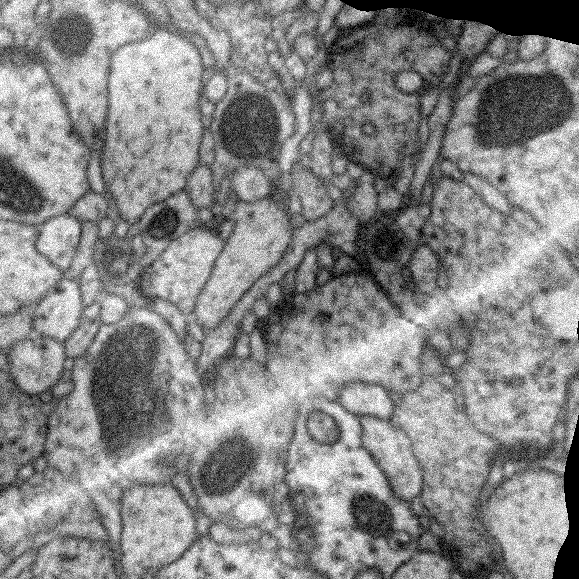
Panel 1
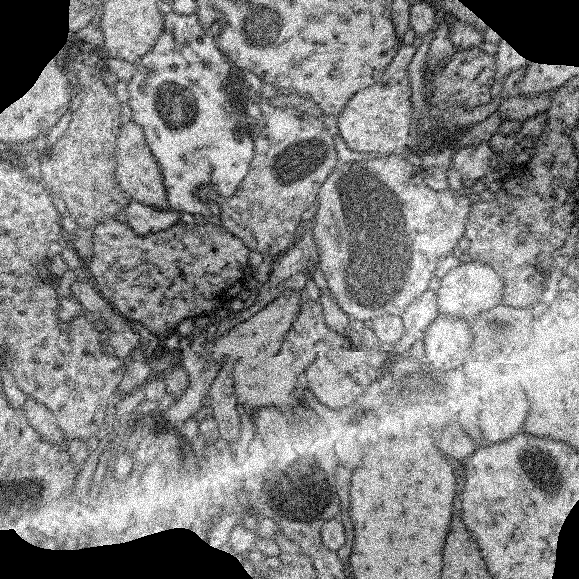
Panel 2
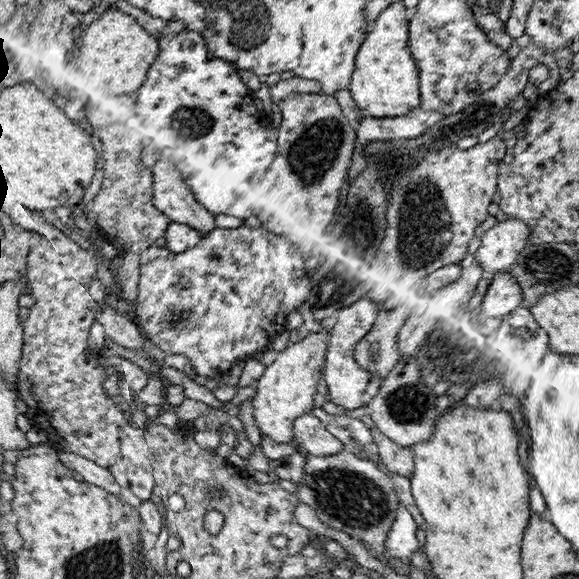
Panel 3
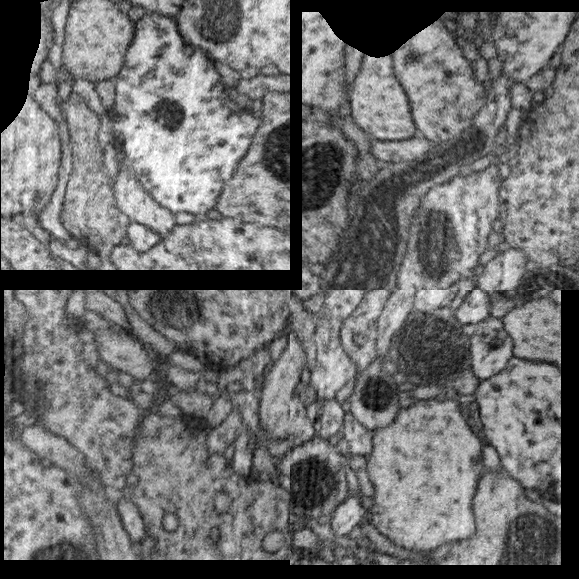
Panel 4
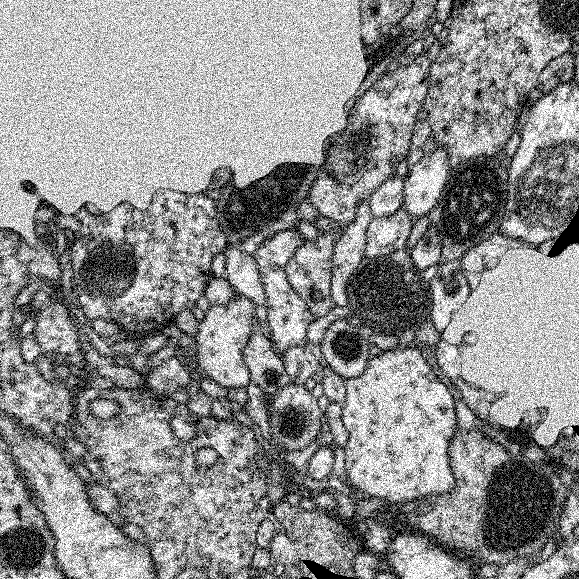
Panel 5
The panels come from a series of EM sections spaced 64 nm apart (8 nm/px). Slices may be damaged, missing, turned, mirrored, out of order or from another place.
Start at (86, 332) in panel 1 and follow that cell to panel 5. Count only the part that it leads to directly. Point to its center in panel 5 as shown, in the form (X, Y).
(388, 235)

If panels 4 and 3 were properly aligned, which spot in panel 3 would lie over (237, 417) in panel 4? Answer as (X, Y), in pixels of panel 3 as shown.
(226, 422)

